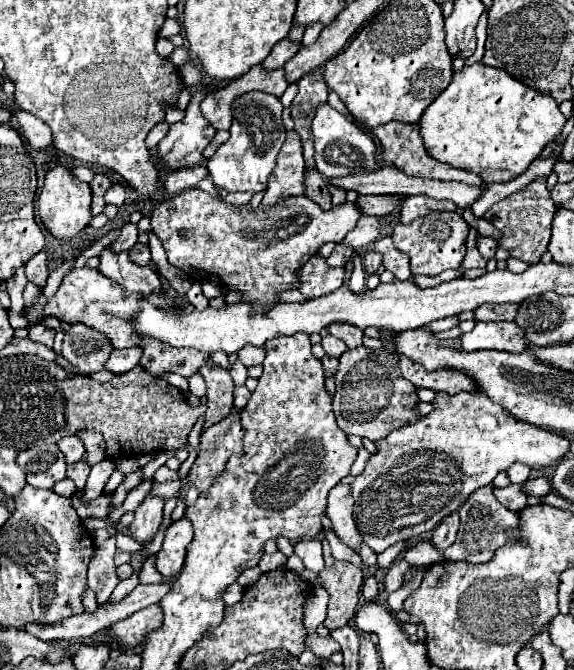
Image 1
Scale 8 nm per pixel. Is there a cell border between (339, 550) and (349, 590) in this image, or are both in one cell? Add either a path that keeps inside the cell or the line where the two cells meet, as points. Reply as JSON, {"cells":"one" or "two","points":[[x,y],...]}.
{"cells":"two","points":[[325,537],[329,542],[332,556],[336,560],[348,561],[357,568],[363,569]]}

